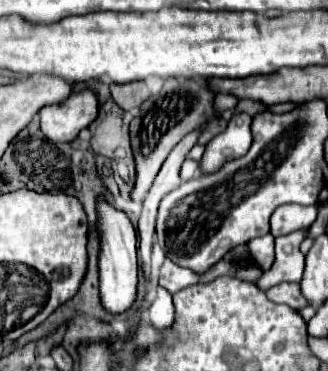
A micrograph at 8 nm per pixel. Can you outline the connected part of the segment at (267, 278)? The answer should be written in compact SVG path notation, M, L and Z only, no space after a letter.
M298 230L276 238L276 262L260 276L256 286L266 292L280 282L298 282L304 270L304 254L298 250L300 242L306 238L306 230Z

